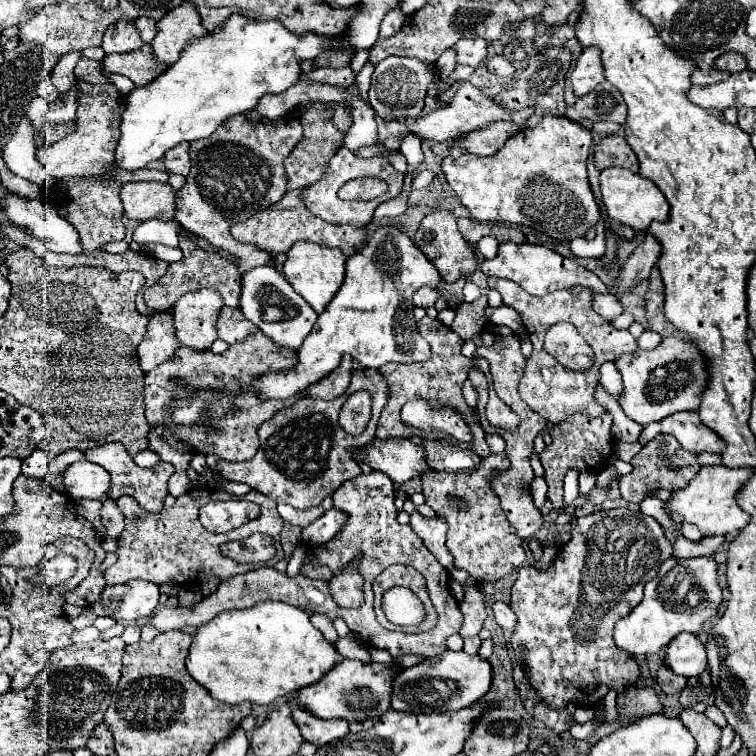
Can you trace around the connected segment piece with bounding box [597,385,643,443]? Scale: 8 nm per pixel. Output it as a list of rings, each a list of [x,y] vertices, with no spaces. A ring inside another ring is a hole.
[[[597,385],[597,401],[599,401],[601,405],[605,405],[605,407],[609,409],[609,413],[613,415],[613,427],[611,427],[611,429],[613,429],[613,439],[615,439],[615,441],[625,441],[625,443],[639,441],[643,427],[641,427],[639,423],[631,421],[631,419],[623,413],[621,405],[615,403],[615,401],[611,401],[611,395],[607,395],[601,385]]]

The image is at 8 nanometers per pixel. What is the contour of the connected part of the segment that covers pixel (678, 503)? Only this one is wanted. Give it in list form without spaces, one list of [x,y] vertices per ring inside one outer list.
[[[709,465],[701,467],[699,475],[685,487],[683,491],[675,491],[673,499],[667,501],[667,509],[673,515],[673,521],[677,525],[677,535],[681,535],[681,521],[693,523],[701,529],[703,535],[731,535],[741,531],[749,523],[749,515],[739,507],[737,493],[739,489],[749,481],[749,475],[753,475],[753,469],[737,467],[729,469],[725,465]]]

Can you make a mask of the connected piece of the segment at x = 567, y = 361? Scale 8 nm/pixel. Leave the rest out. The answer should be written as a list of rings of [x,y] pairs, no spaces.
[[[559,322],[548,329],[544,348],[569,369],[589,369],[595,361],[593,349],[567,322]]]

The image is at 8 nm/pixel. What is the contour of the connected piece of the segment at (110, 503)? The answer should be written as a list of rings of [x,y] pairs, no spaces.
[[[105,499],[103,501],[103,507],[101,507],[101,523],[105,525],[105,529],[107,529],[107,535],[109,537],[113,537],[113,539],[117,539],[117,535],[121,535],[121,531],[123,531],[123,515],[121,515],[121,511],[115,507],[115,501],[113,499]]]

